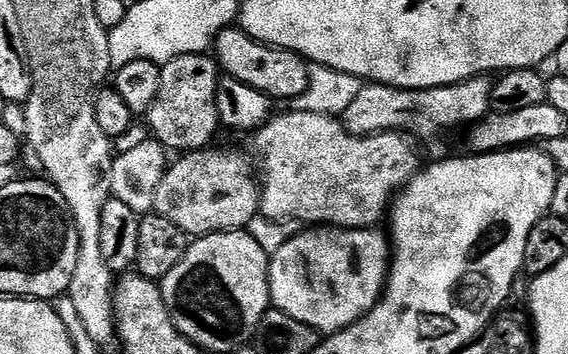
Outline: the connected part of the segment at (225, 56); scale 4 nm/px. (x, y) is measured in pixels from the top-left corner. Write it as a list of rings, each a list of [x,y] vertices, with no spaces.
[[[230,25],[218,33],[215,40],[215,58],[218,68],[228,78],[243,81],[243,85],[251,85],[251,89],[259,89],[259,93],[269,96],[270,100],[292,101],[307,89],[310,64],[303,56],[252,39],[240,26]]]

